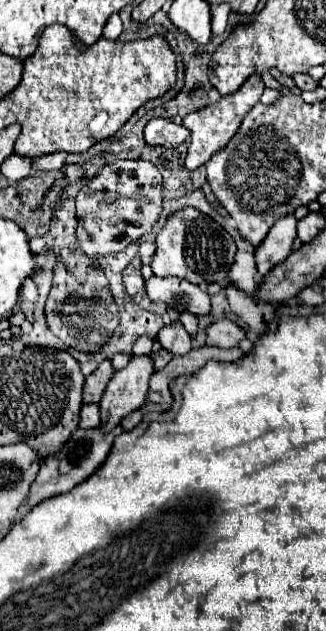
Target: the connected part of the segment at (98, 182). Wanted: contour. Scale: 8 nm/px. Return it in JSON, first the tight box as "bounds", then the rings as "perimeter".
{"bounds":[76,159,162,255],"perimeter":[[[120,159],[108,163],[76,195],[78,245],[86,255],[106,255],[124,251],[132,241],[152,229],[160,215],[162,175],[148,161]]]}

